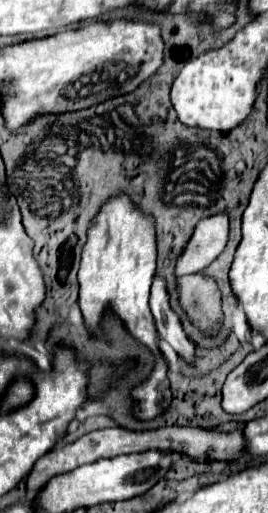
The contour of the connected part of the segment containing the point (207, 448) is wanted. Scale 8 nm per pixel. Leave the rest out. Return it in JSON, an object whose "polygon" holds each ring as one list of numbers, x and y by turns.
{"polygon":[[167,426,159,430,127,430,127,428,103,428,89,432,81,436,79,440,65,444,63,448,53,448,51,454,45,454,35,462,29,478,27,478,27,490,31,494,43,490,43,486,53,478,55,474,65,474,75,470,81,464,91,464,101,458,115,458,119,454,133,454,133,452,143,452,143,450,179,450,181,454,195,456,199,460,233,460,241,458,245,452,245,440,241,432,211,432,203,428,187,428,187,426]]}

